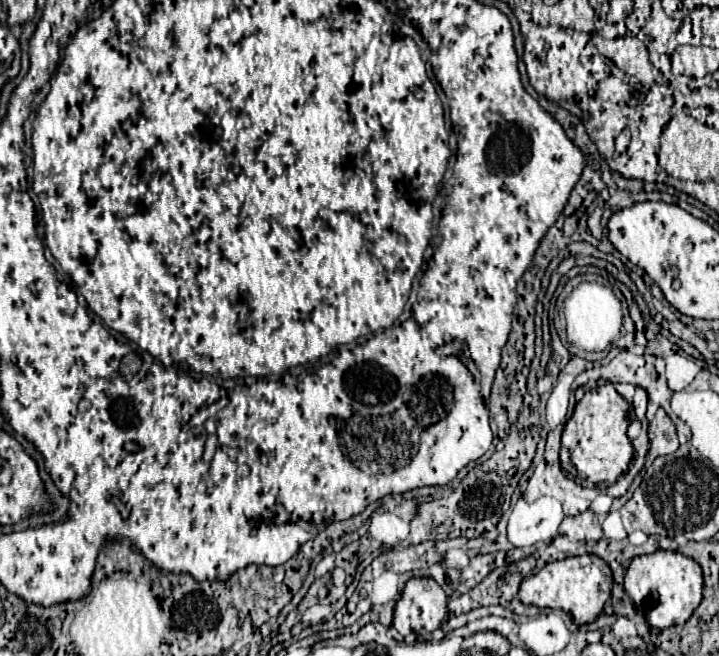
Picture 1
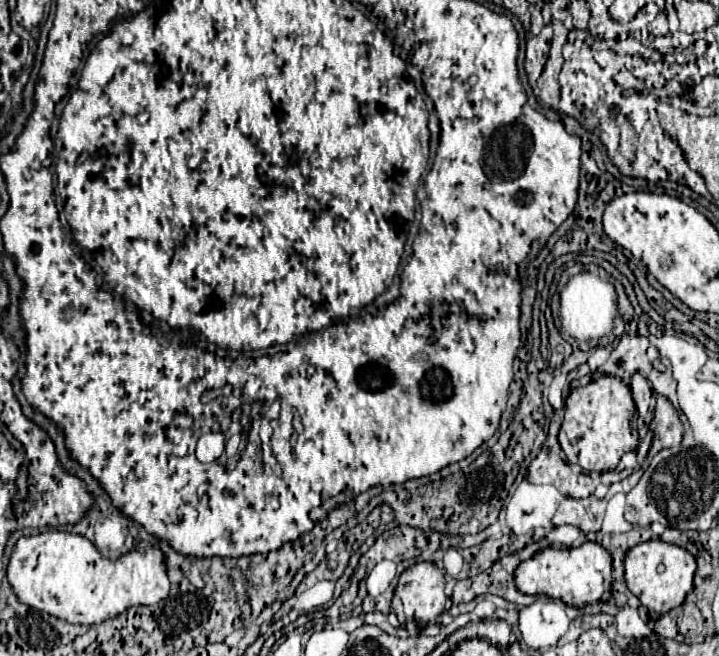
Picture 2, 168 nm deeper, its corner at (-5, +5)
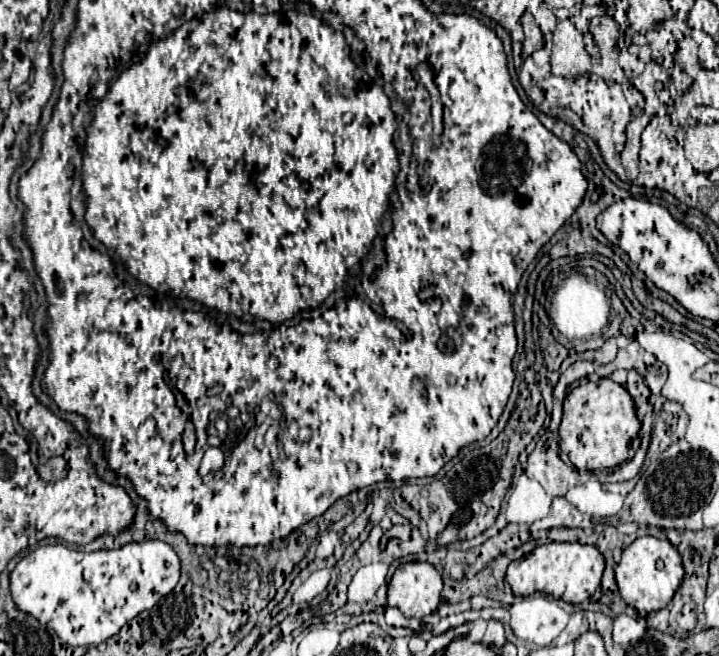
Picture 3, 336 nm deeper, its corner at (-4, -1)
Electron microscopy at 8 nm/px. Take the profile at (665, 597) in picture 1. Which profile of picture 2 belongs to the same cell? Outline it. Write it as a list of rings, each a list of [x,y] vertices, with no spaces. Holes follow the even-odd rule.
[[[651,539],[629,549],[625,557],[627,565],[627,587],[629,591],[655,615],[663,615],[673,607],[681,605],[687,593],[693,589],[693,575],[697,569],[695,557],[679,545]]]

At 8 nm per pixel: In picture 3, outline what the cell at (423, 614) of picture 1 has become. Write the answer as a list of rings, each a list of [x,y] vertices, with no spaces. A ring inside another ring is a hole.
[[[404,563],[388,583],[388,605],[398,607],[406,619],[422,621],[440,605],[442,577],[430,563]]]

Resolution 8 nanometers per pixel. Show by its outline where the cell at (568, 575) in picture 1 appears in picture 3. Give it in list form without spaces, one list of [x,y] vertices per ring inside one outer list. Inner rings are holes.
[[[548,543],[536,547],[524,559],[512,561],[506,571],[506,581],[512,587],[516,597],[526,597],[536,591],[552,595],[554,599],[562,599],[566,603],[578,605],[588,601],[594,591],[600,587],[600,579],[604,573],[606,561],[602,553],[592,545],[580,543]]]

